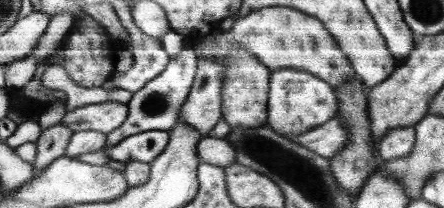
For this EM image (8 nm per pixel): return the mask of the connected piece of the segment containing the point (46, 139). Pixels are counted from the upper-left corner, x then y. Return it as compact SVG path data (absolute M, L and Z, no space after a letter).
M62 123L46 128L36 139L36 160L32 163L34 174L52 164L56 158L65 154L70 137L73 132Z

